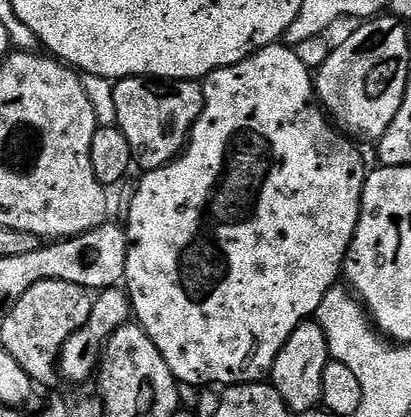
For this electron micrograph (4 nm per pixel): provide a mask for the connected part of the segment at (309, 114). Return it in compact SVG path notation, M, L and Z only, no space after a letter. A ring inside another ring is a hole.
M289 45L266 46L242 62L213 70L206 75L201 88L204 103L202 115L190 132L185 150L159 170L145 171L141 175L142 183L129 199L130 212L124 219L128 240L124 290L137 325L142 326L144 332L148 332L152 344L160 348L160 356L168 360L168 368L172 368L179 383L186 385L187 382L197 388L229 388L263 381L273 371L276 356L280 348L284 348L288 336L292 336L292 332L296 332L303 322L313 319L328 290L339 285L344 274L346 253L360 220L362 189L366 183L368 166L362 163L362 154L357 150L359 147L347 135L335 129L323 107L316 101L316 82L312 70L304 66L296 50Z

